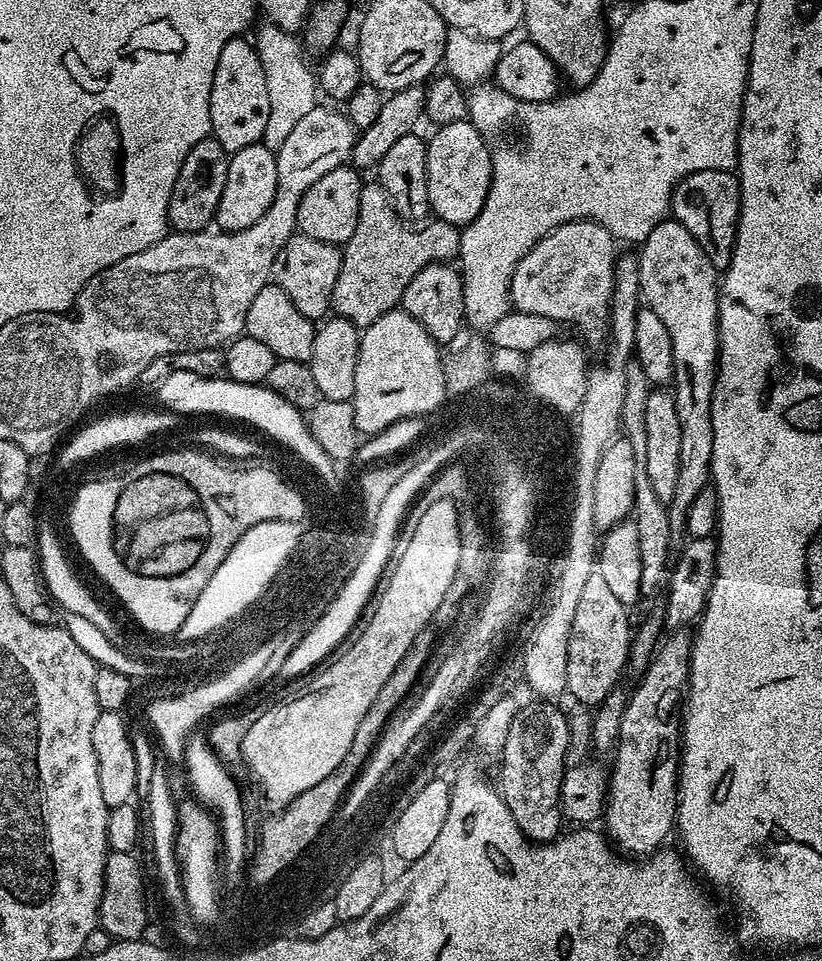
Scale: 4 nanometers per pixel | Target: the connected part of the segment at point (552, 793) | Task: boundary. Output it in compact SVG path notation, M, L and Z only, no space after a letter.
M540 702L537 703L537 708L532 708L529 712L521 711L517 715L514 726L510 728L510 735L506 738L506 746L502 753L502 759L504 761L500 764L500 784L498 783L498 791L500 797L506 802L506 806L510 810L512 815L512 821L518 822L519 828L522 830L522 834L527 836L529 840L533 842L547 842L556 839L561 835L562 827L560 828L560 822L562 823L562 813L560 809L560 785L563 782L564 772L566 769L566 762L564 759L568 756L568 720L559 712L555 707L557 706L552 702Z

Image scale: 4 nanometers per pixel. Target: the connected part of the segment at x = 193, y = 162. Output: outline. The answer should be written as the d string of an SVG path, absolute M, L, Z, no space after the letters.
M211 134L198 142L198 146L190 146L190 154L186 154L186 162L178 170L168 203L168 222L173 233L202 232L215 221L222 189L226 187L228 158L229 153Z

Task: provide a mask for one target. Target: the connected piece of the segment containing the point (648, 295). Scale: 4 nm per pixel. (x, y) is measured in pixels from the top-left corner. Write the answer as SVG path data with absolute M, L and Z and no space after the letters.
M664 219L654 226L650 234L639 245L640 262L640 295L643 303L666 326L670 333L670 343L674 345L674 374L670 385L672 397L676 399L678 426L682 430L682 443L678 449L678 482L674 486L674 494L667 505L669 530L672 534L683 533L688 522L688 510L698 498L702 489L709 487L712 475L712 451L714 436L712 434L712 391L716 385L716 369L718 367L718 349L720 347L720 290L718 287L718 270L706 258L706 250L698 246L694 234L686 230L680 221Z

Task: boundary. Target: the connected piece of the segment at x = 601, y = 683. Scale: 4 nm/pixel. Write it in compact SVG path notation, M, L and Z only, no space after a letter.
M594 574L586 581L578 608L574 613L574 626L570 630L566 674L567 695L584 704L597 706L610 691L621 683L620 675L628 668L628 649L632 647L633 629L628 629L629 609L606 586L606 581Z

